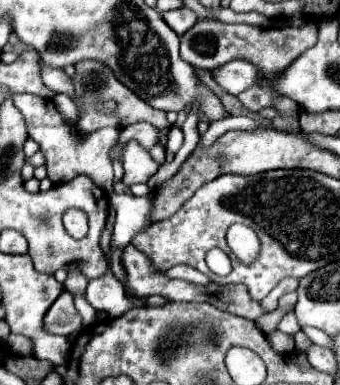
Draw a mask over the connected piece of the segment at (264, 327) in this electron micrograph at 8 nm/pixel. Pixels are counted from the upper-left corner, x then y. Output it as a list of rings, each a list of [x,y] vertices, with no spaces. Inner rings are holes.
[[[277,307],[275,311],[271,311],[271,313],[263,315],[263,317],[259,317],[259,321],[255,321],[255,323],[257,323],[257,327],[259,327],[263,333],[271,333],[271,331],[277,329],[281,317],[283,317],[285,313],[289,313],[289,311],[293,311],[293,307]]]

